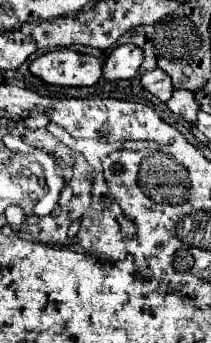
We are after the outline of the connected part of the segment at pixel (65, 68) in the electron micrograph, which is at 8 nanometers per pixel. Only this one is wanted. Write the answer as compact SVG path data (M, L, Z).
M57 49L31 63L31 73L49 85L89 87L103 75L103 59L81 55L71 49Z

